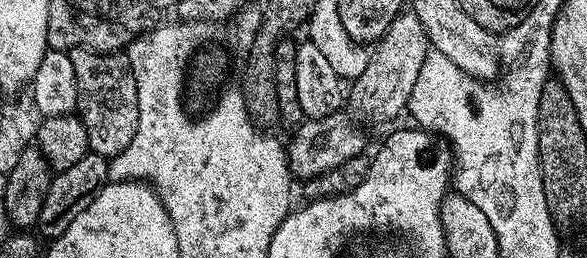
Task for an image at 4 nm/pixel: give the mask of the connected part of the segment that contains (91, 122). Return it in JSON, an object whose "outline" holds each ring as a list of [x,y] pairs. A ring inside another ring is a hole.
{"outline":[[[87,47],[70,48],[73,73],[77,73],[79,105],[77,116],[88,134],[88,145],[96,155],[120,155],[133,141],[139,124],[137,113],[137,81],[130,58],[123,53],[90,51]]]}

